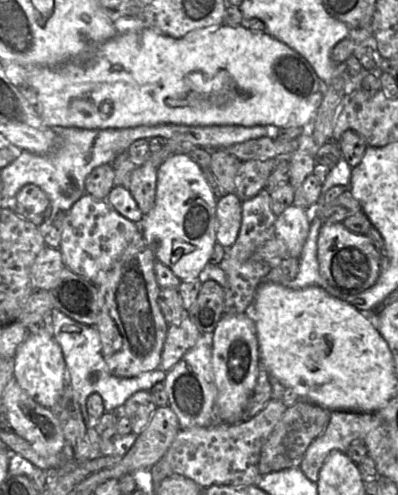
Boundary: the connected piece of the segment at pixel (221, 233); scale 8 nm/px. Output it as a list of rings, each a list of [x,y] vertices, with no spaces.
[[[235,192],[217,199],[216,239],[224,249],[235,243],[241,226],[241,216],[241,201]]]

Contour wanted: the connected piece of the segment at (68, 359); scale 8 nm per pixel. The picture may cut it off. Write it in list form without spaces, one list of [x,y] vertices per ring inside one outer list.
[[[53,308],[52,309],[52,335],[57,343],[60,345],[63,357],[65,360],[66,371],[67,371],[67,383],[71,386],[76,399],[79,401],[82,416],[84,422],[86,423],[89,420],[89,414],[86,410],[86,401],[90,394],[98,393],[102,400],[105,411],[112,411],[119,406],[122,406],[126,400],[137,391],[150,391],[150,389],[158,382],[163,382],[166,376],[166,372],[156,369],[152,371],[143,372],[134,377],[122,378],[117,377],[110,372],[108,366],[102,356],[102,346],[100,341],[99,332],[96,326],[90,326],[77,322],[61,312],[60,310]]]

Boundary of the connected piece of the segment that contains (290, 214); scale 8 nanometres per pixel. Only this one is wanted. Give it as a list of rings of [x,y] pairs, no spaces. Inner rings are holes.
[[[294,203],[276,216],[275,236],[282,240],[289,257],[299,258],[309,233],[311,215],[305,208]]]

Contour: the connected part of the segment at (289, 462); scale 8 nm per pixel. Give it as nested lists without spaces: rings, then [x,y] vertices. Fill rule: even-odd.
[[[300,399],[287,407],[267,440],[260,454],[259,472],[263,476],[292,467],[299,467],[310,444],[327,429],[330,411],[311,401]]]

